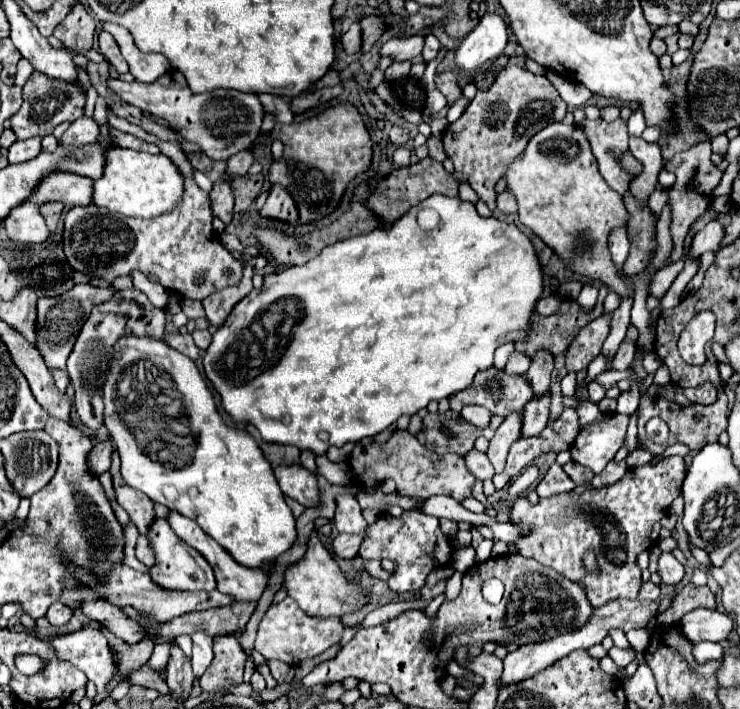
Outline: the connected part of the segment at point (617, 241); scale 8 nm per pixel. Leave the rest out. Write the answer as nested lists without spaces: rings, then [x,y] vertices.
[[[616,229],[610,235],[610,253],[614,263],[618,265],[618,269],[622,269],[626,257],[628,257],[628,237],[626,237],[626,229]]]

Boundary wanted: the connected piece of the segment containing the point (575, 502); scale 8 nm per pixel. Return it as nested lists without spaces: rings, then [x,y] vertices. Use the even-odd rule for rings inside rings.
[[[664,457],[658,463],[646,463],[640,467],[630,467],[620,481],[602,489],[588,489],[580,495],[564,493],[548,499],[540,499],[538,503],[530,503],[526,497],[518,497],[510,507],[510,523],[522,523],[526,531],[516,537],[510,545],[524,557],[532,557],[542,565],[556,569],[566,579],[578,583],[590,605],[600,607],[600,603],[608,603],[608,599],[636,599],[642,587],[642,569],[636,565],[636,557],[642,551],[648,551],[658,541],[658,523],[668,513],[672,501],[680,495],[682,479],[686,475],[686,465],[682,457]],[[586,551],[592,551],[596,557],[596,569],[586,571],[582,557]]]

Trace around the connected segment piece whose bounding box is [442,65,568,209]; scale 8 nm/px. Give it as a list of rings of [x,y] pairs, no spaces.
[[[504,67],[494,85],[488,91],[478,91],[476,97],[472,99],[472,103],[468,105],[468,109],[462,113],[462,117],[448,125],[446,133],[444,133],[444,149],[448,153],[448,157],[454,161],[454,169],[456,173],[462,173],[462,177],[470,183],[470,187],[478,193],[478,197],[490,207],[496,209],[496,183],[500,181],[500,177],[504,177],[508,165],[524,151],[524,147],[528,145],[528,141],[542,131],[546,125],[562,121],[566,117],[568,105],[564,103],[564,99],[560,97],[560,93],[556,91],[556,87],[544,77],[544,75],[534,75],[524,67]]]

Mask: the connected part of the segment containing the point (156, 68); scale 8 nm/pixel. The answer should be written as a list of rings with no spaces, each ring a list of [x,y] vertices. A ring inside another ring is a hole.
[[[104,23],[104,29],[108,33],[112,33],[112,37],[116,39],[116,43],[120,45],[120,51],[124,55],[124,59],[130,65],[130,73],[134,75],[136,81],[140,83],[154,83],[158,77],[162,77],[164,73],[170,71],[170,63],[168,59],[164,59],[164,55],[156,55],[156,53],[142,53],[132,35],[116,25],[116,23]]]

